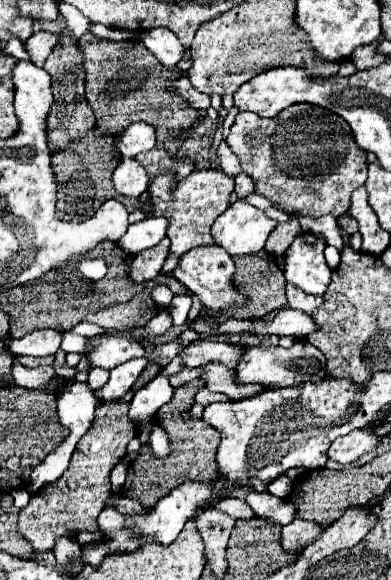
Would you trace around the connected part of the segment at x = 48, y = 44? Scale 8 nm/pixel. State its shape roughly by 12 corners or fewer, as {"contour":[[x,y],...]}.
{"contour":[[35,31],[27,41],[27,53],[37,67],[44,66],[57,35]]}

